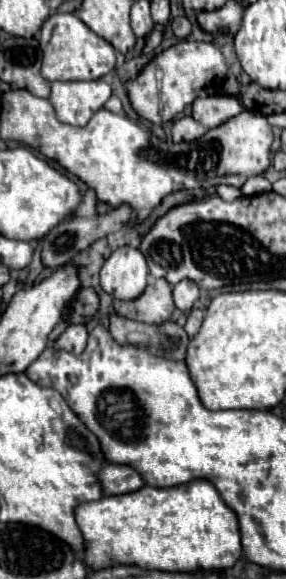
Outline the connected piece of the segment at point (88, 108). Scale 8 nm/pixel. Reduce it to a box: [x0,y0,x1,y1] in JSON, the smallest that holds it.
[51,80,111,126]

